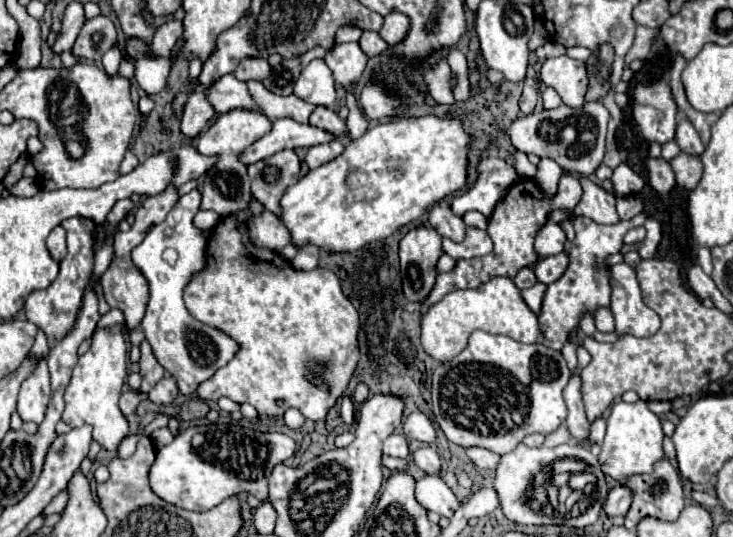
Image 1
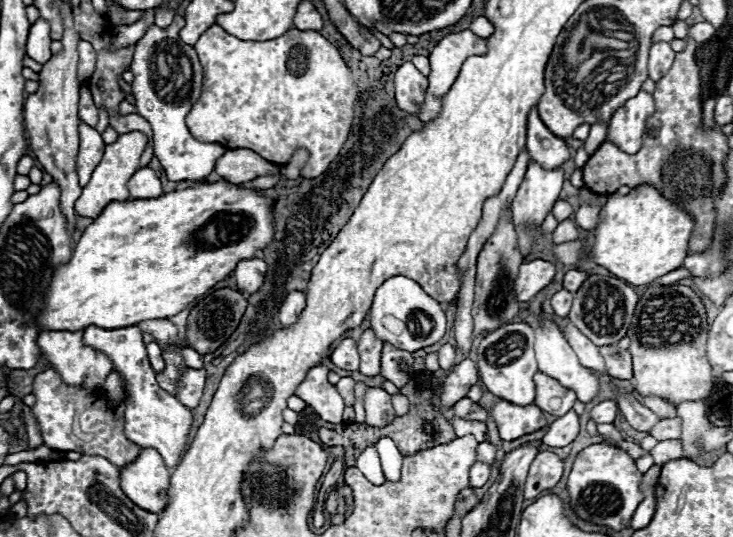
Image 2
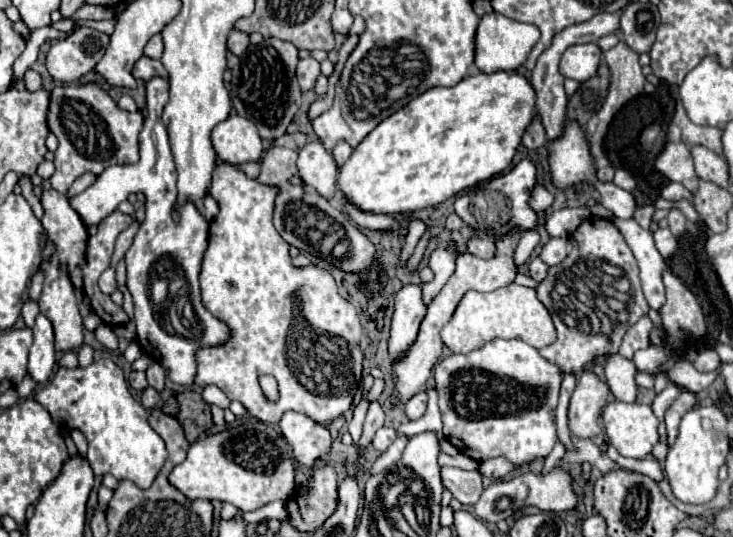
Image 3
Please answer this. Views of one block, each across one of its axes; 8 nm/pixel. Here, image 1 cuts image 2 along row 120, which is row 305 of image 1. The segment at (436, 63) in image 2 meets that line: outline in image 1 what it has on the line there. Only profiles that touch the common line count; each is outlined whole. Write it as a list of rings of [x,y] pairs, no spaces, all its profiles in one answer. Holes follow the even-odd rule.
[[[562,174],[560,182],[558,182],[558,192],[554,196],[542,192],[532,178],[520,178],[518,182],[514,182],[508,188],[508,192],[504,194],[504,198],[496,204],[496,208],[490,216],[490,222],[488,222],[488,234],[494,242],[494,250],[486,256],[480,256],[480,258],[458,260],[458,264],[452,272],[438,274],[434,290],[430,292],[428,300],[422,304],[422,312],[430,304],[436,304],[438,300],[442,300],[452,290],[478,288],[480,284],[484,284],[484,282],[488,282],[490,278],[496,278],[496,276],[514,278],[518,270],[522,270],[530,264],[536,264],[538,258],[540,258],[534,250],[534,238],[536,238],[538,230],[546,224],[550,212],[554,212],[554,210],[564,210],[568,214],[568,220],[574,220],[576,218],[574,208],[580,202],[580,196],[582,196],[582,186],[578,184],[578,178],[574,178],[570,174]]]

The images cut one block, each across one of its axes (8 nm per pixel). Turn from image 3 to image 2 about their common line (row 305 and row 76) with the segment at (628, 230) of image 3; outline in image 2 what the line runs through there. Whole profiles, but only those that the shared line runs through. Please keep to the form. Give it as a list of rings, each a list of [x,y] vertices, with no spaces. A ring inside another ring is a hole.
[[[652,44],[648,58],[648,78],[658,82],[670,70],[674,54],[676,52],[670,48],[670,44]]]

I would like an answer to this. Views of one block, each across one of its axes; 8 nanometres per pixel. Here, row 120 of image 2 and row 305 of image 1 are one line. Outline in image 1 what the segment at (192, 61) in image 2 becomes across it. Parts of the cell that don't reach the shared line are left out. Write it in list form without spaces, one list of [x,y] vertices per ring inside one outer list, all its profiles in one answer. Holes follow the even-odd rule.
[[[192,190],[184,196],[180,196],[178,204],[172,208],[172,212],[166,216],[162,224],[152,226],[148,230],[142,244],[138,244],[132,252],[134,264],[140,268],[140,272],[150,282],[150,302],[146,316],[142,320],[142,330],[150,346],[154,348],[154,354],[158,362],[174,376],[178,388],[182,394],[190,396],[196,394],[198,386],[214,376],[214,372],[222,366],[226,366],[234,354],[238,352],[238,344],[226,336],[224,332],[210,328],[202,322],[196,322],[190,312],[184,306],[184,288],[192,280],[194,274],[202,272],[206,264],[206,238],[198,228],[194,228],[192,218],[200,208],[200,192]],[[166,230],[172,230],[166,234]],[[172,248],[176,252],[174,264],[164,260],[164,252]]]

